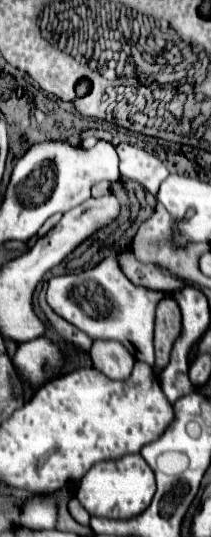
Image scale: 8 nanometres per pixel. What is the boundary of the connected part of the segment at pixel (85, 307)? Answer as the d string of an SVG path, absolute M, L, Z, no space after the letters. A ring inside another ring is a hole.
M116 253L78 275L52 277L48 281L46 299L60 317L72 325L78 325L92 341L118 341L122 345L130 343L130 347L136 349L134 353L138 353L138 359L154 365L154 315L156 305L164 299L164 293L132 285L120 269Z

